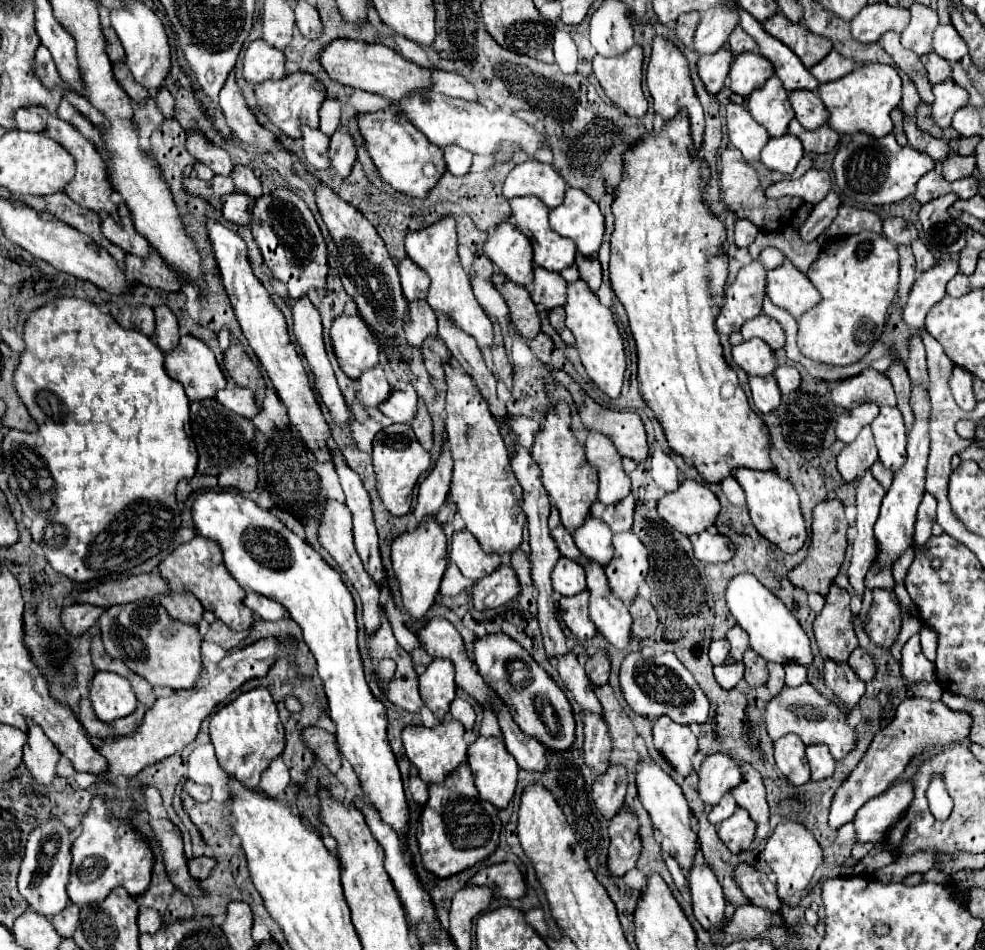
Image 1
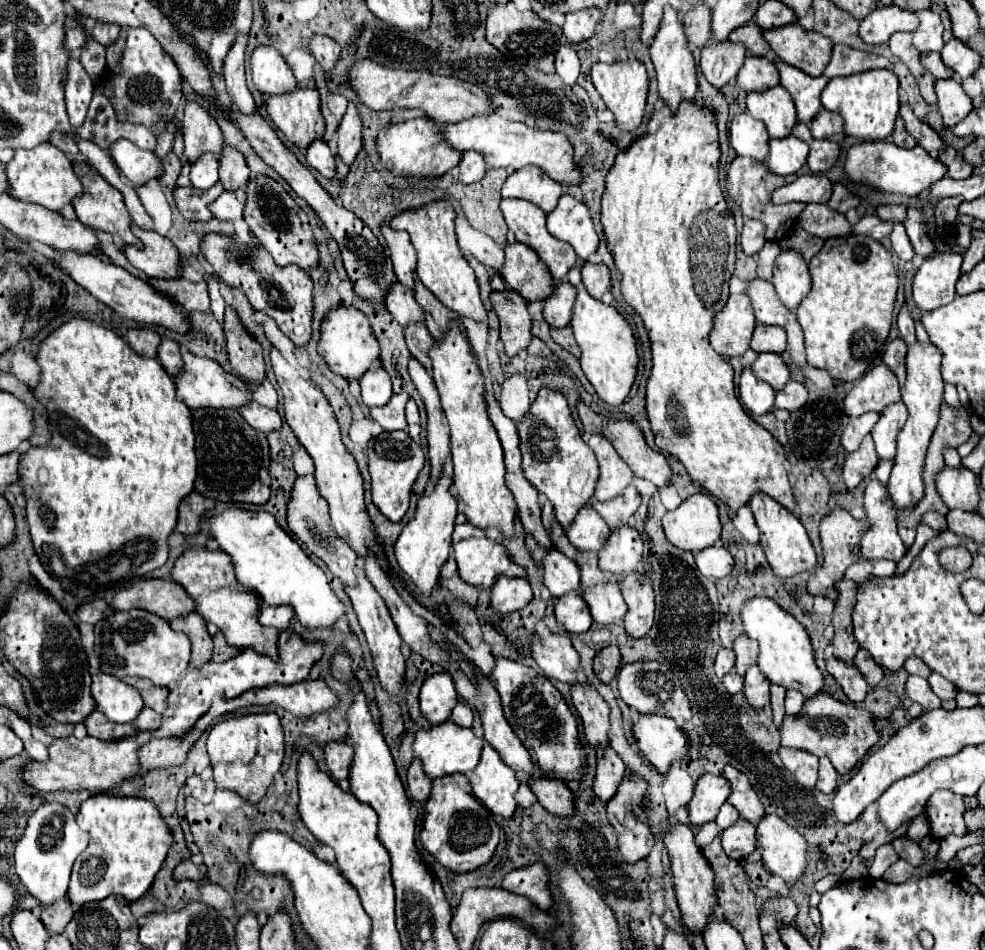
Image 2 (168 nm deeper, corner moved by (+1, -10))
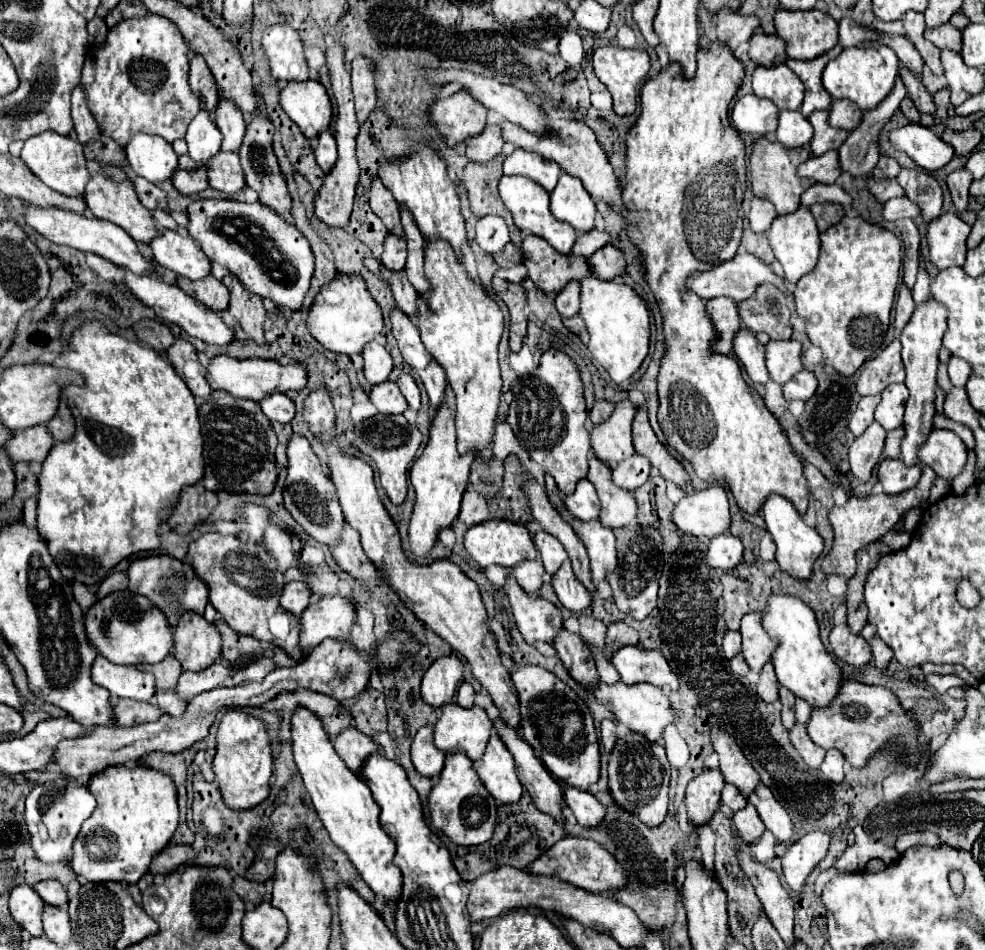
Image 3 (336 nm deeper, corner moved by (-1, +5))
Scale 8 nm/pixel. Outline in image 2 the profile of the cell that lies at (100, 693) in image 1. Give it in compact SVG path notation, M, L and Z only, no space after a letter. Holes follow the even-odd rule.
M106 673L92 677L92 697L98 709L112 723L130 723L144 707L142 697L134 687Z

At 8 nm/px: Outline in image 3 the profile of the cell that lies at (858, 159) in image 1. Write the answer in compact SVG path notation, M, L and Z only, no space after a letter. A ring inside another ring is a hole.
M908 124L890 132L890 142L924 170L938 170L954 156L954 148L950 144L920 124Z

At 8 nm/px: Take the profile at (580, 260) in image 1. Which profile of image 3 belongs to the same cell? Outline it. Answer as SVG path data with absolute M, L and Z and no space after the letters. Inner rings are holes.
M608 244L608 246L600 248L596 254L592 254L592 258L588 262L592 266L592 272L602 280L614 280L616 276L622 276L626 270L624 252L612 244Z

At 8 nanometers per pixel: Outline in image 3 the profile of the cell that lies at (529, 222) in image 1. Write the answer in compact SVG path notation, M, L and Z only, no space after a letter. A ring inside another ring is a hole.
M502 176L500 180L500 198L506 204L506 208L512 212L514 224L526 232L526 234L536 234L540 238L544 238L552 248L556 248L562 254L568 254L576 242L576 230L568 224L568 222L560 222L552 216L548 202L550 202L550 194L540 188L540 184L536 184L534 180L522 178L522 176Z

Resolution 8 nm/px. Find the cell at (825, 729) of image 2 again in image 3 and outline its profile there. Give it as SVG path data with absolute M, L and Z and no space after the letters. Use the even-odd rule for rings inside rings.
M844 680L840 686L840 694L834 698L832 706L814 708L806 728L814 744L818 744L824 750L838 748L854 768L864 768L874 758L874 754L882 752L892 742L904 744L908 748L908 754L904 758L898 756L898 762L904 762L910 768L920 770L932 758L918 744L920 730L916 720L900 706L896 694L882 686L868 686L856 680Z

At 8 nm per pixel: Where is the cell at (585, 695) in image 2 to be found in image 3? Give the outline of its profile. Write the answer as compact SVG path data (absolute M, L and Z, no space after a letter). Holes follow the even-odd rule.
M564 628L564 632L560 632L560 636L556 636L556 644L552 644L552 646L556 648L560 660L564 662L570 676L578 684L588 684L590 688L594 688L598 684L600 676L596 672L592 652L586 646L586 642L580 638L580 634L574 634Z

